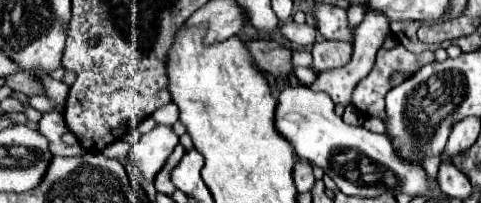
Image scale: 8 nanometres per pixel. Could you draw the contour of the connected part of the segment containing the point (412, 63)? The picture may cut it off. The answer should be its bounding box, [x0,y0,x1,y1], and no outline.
[352,45,435,123]

